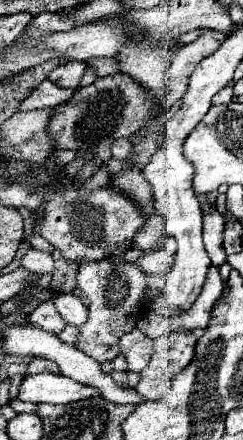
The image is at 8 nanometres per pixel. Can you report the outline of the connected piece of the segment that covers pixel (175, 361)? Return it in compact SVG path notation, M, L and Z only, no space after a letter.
M178 330L154 340L150 364L140 372L136 392L146 400L162 400L172 386L174 374L182 372L194 358L196 340L188 330Z

